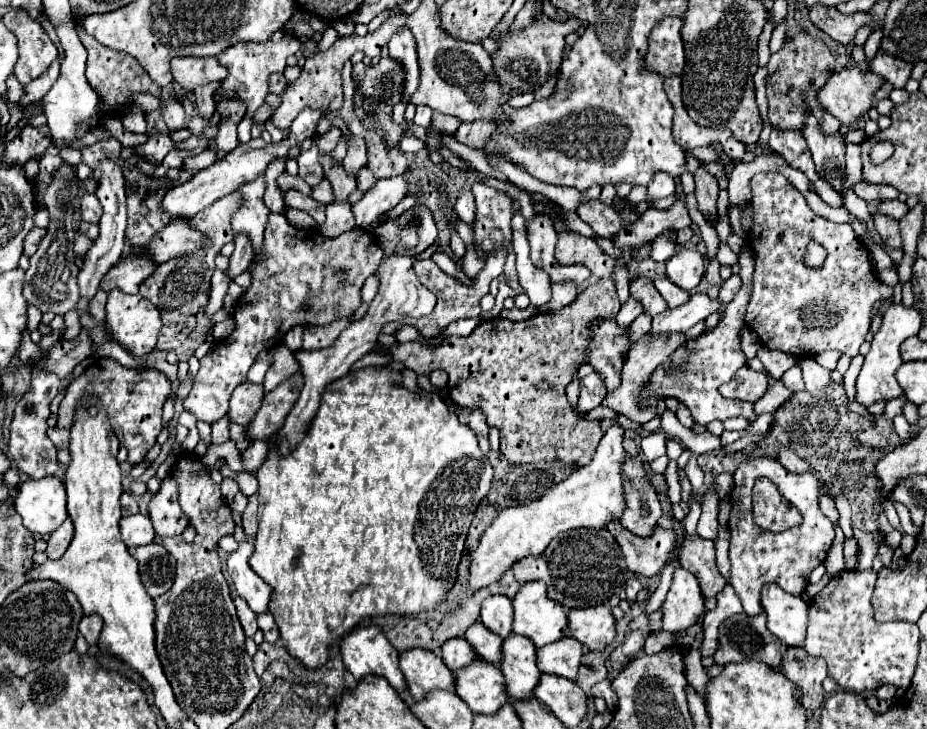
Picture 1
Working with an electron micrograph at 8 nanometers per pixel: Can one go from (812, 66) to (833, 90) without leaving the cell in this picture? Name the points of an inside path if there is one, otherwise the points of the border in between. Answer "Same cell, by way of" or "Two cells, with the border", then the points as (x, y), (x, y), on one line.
Two cells, with the border (835, 73), (818, 91), (817, 100), (823, 112), (828, 112), (831, 116), (834, 116), (841, 125)

